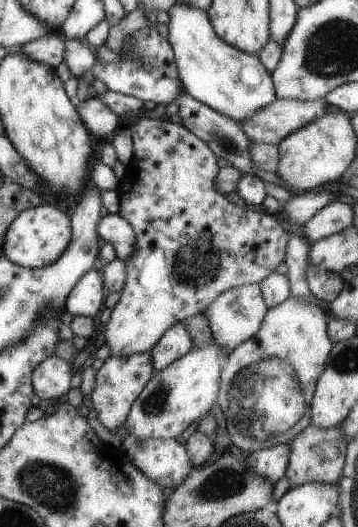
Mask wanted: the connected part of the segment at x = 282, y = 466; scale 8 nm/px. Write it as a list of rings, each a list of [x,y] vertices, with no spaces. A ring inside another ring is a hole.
[[[285,443],[285,445],[277,445],[271,449],[250,453],[244,460],[251,467],[251,471],[255,471],[255,475],[264,477],[274,485],[281,477],[285,476],[289,453],[291,453],[290,443]]]

